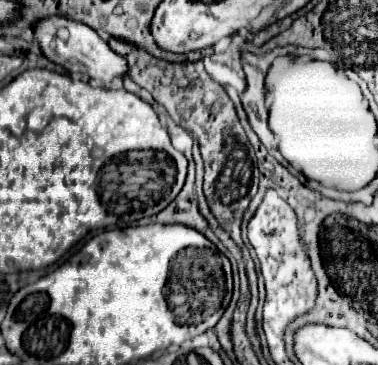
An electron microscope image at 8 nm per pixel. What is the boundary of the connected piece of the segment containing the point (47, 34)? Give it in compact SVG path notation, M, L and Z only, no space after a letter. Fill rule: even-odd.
M44 19L36 25L36 39L40 41L42 53L48 59L60 63L70 73L84 71L92 79L98 79L102 85L108 85L114 77L124 77L128 73L128 61L124 59L124 55L114 53L110 49L110 45L94 29L90 29L84 23L76 23L76 21L68 21L68 19ZM60 31L68 31L66 39Z

